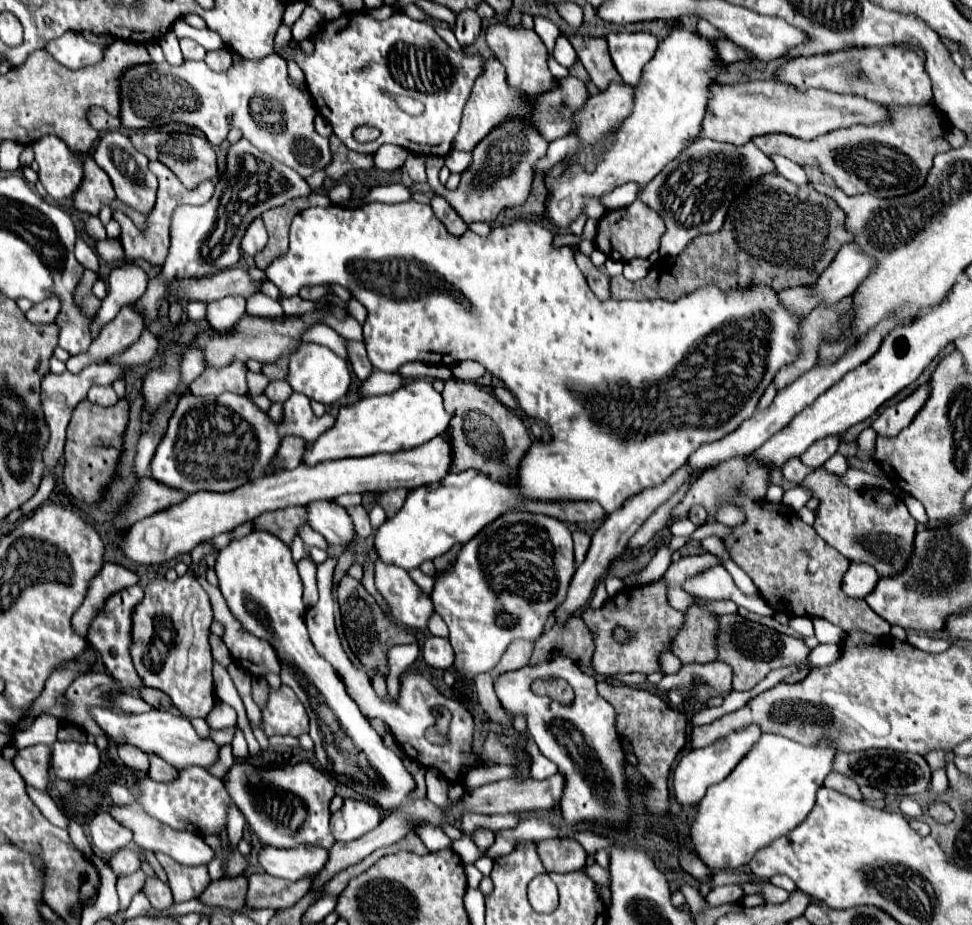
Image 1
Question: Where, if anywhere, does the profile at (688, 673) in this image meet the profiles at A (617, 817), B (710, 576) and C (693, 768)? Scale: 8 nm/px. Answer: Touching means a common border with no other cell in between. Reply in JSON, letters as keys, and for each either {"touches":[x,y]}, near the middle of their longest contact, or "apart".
{"A":"apart","B":"apart","C":"apart"}

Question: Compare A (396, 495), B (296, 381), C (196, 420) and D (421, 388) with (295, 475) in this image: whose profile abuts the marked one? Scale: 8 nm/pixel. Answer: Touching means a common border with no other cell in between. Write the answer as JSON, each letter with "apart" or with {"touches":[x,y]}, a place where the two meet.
{"A":{"touches":[393,488]},"B":"apart","C":{"touches":[210,490]},"D":{"touches":[376,453]}}

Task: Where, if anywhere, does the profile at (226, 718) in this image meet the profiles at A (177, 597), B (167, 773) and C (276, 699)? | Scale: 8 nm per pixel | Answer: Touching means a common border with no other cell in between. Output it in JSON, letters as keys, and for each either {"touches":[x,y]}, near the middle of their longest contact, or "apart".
{"A":{"touches":[211,710]},"B":"apart","C":"apart"}

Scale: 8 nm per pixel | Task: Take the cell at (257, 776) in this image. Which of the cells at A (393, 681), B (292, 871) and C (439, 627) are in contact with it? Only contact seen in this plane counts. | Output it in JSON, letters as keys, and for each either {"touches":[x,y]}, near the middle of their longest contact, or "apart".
{"A":"apart","B":{"touches":[297,846]},"C":"apart"}

